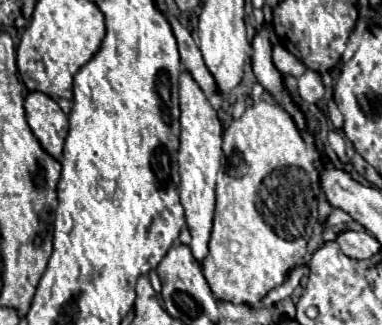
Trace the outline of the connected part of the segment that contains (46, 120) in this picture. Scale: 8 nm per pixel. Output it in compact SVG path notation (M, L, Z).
M29 93L25 99L25 111L27 123L43 151L47 151L53 159L61 159L67 137L67 117L59 105L43 93Z

